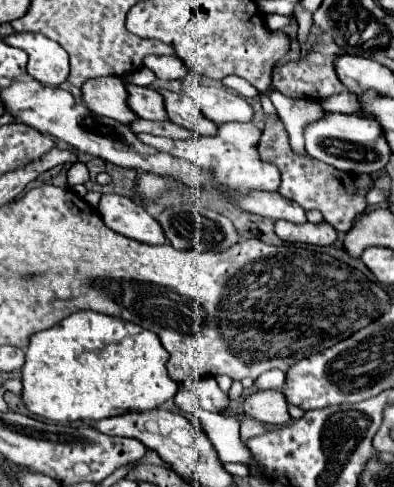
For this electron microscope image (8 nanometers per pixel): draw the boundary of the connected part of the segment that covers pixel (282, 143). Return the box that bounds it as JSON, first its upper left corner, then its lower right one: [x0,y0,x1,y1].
[263,116,369,232]

